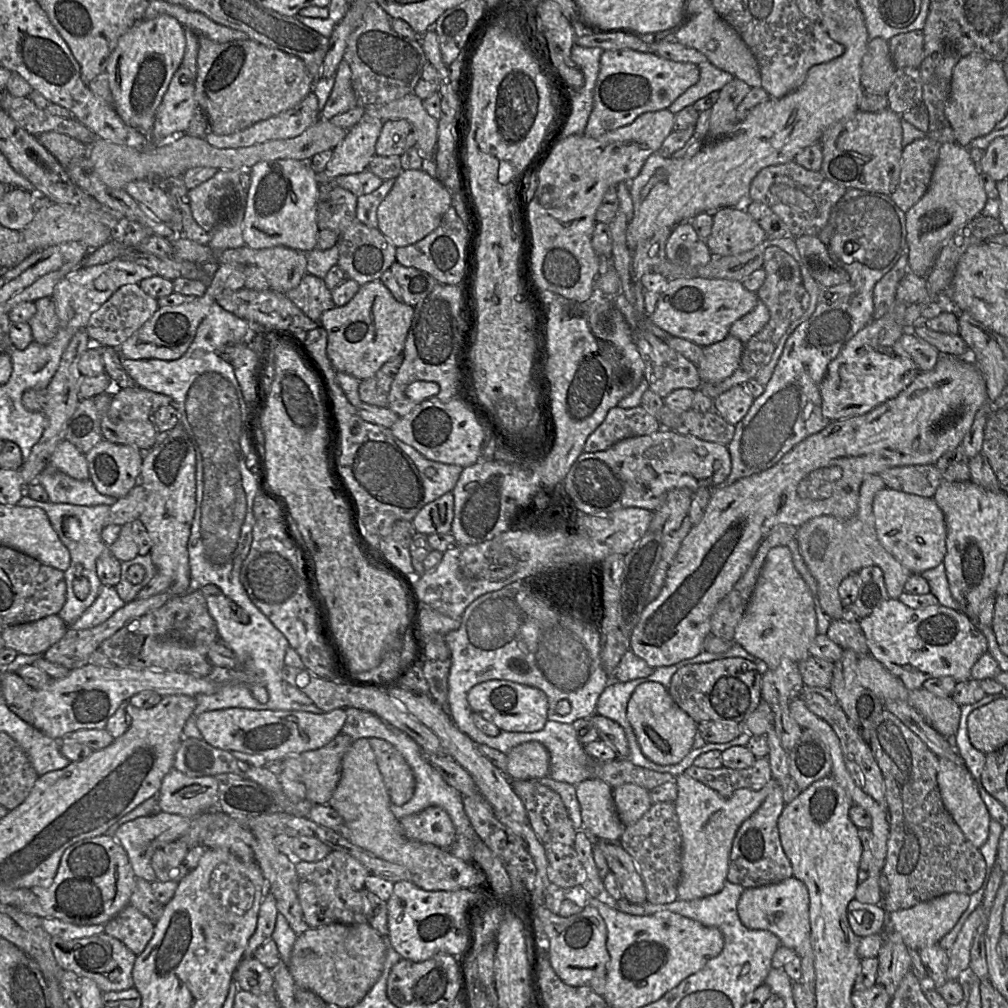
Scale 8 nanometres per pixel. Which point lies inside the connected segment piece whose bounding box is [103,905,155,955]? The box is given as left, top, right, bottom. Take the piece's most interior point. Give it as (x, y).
(130, 926)

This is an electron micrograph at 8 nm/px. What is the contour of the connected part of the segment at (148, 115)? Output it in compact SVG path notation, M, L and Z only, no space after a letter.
M166 14L136 22L119 38L104 72L108 76L112 105L125 124L149 136L155 112L181 66L186 44L186 29Z

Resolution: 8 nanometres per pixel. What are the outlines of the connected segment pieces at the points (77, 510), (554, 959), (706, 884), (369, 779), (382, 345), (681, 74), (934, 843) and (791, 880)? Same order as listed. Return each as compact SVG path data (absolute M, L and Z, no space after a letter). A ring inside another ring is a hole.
M23 496L18 504L22 507L40 508L47 514L50 524L57 533L61 542L67 547L71 556L71 564L64 571L65 581L67 584L66 602L63 608L58 613L63 621L71 626L95 601L103 584L97 576L96 561L104 553L110 552L101 538L101 533L105 527L111 506L96 505L96 506L80 506L67 503L52 503L39 502L28 496ZM64 518L74 518L78 523L78 528L81 532L81 537L78 540L68 537L63 530Z
M534 905L538 921L549 938L549 960L556 975L569 986L589 985L595 976L606 976L610 955L607 950L607 927L599 911L586 905L580 913L562 917L544 905Z
M685 774L676 776L675 783L677 785L678 795L677 795L677 799L674 802L674 806L676 809L679 827L680 827L680 831L681 831L681 838L682 838L681 876L680 876L679 883L677 885L677 899L694 900L694 899L699 899L699 898L703 898L706 896L716 894L722 890L722 888L724 886L724 882L727 880L727 872L728 872L728 867L729 867L729 856L730 856L730 852L731 852L731 848L732 848L732 843L733 843L733 840L735 838L735 835L736 835L739 827L747 818L749 818L761 806L761 804L766 799L766 797L770 794L770 792L773 790L773 788L778 783L772 778L772 780L760 790L755 791L755 790L751 790L751 789L747 789L747 788L741 788L741 789L734 791L732 796L729 798L722 797L715 790L711 789L710 787L704 785L703 783L699 782L698 780L695 780Z
M368 739L355 740L342 758L341 777L328 803L342 818L339 833L352 844L359 846L375 856L407 868L412 874L412 883L426 891L455 891L470 889L480 883L485 873L473 862L465 862L455 857L450 849L441 849L433 844L407 839L401 829L399 819L392 813L391 799L379 772L375 754Z
M380 279L360 285L347 304L325 311L319 319L327 332L326 353L333 369L358 380L373 376L384 363L402 353L413 311L412 306L397 301Z
M631 49L606 50L600 58L593 107L583 135L597 138L629 125L641 114L668 109L678 97L695 85L699 78L699 66L694 63L675 62L656 53Z
M883 710L874 720L871 729L868 745L874 755L874 758L882 772L885 784L885 798L887 802L887 814L889 823L889 836L887 840L887 855L883 865L881 874L884 875L889 883L889 890L883 895L880 906L886 913L896 912L909 909L919 903L929 901L948 893L962 893L972 895L978 891L985 879L986 862L979 848L976 848L970 841L966 839L963 832L953 820L952 816L946 810L941 799L939 787L937 784L937 771L939 758L927 747L927 745L907 726L905 726L894 714L887 710Z
M791 876L774 884L746 888L737 903L737 914L746 928L772 932L780 940L780 945L798 955L802 967L802 984L814 993L814 955L810 944L809 895L805 884Z

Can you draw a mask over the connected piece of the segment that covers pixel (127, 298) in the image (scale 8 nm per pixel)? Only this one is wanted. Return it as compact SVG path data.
M139 283L127 284L121 286L90 316L84 329L93 344L119 348L154 315L159 307L158 300L144 292Z

